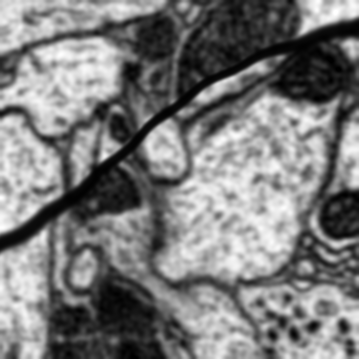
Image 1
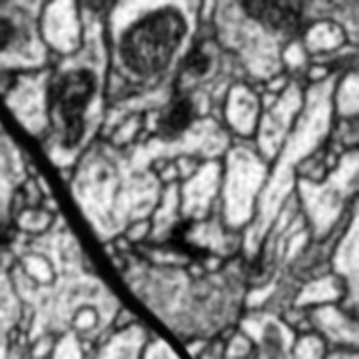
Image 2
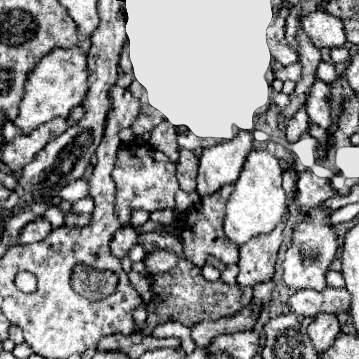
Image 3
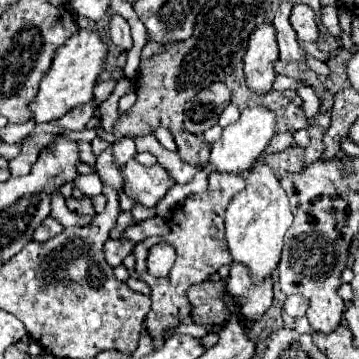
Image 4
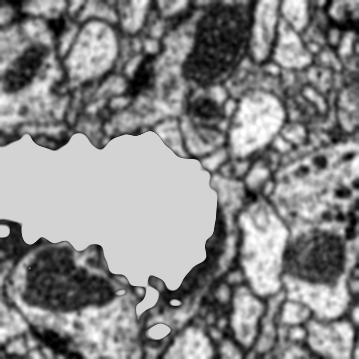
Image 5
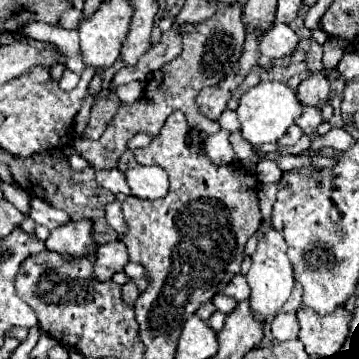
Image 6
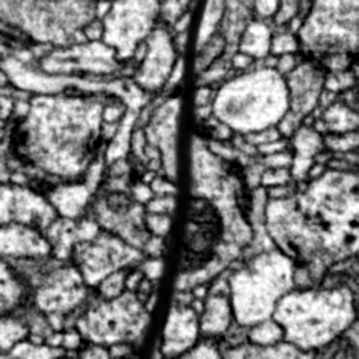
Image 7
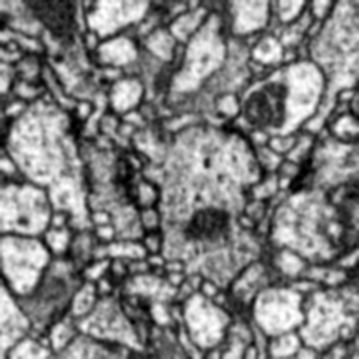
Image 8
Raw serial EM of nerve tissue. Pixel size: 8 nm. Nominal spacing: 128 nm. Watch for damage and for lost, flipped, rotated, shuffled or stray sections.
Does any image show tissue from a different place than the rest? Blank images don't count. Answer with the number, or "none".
1

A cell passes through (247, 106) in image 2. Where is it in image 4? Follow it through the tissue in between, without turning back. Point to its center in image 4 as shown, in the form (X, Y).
(262, 55)

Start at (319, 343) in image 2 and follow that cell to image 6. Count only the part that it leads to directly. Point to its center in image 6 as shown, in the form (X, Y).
(330, 220)

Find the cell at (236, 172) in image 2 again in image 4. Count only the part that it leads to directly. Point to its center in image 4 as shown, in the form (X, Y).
(256, 222)

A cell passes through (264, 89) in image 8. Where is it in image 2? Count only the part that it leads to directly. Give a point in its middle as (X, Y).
(199, 190)

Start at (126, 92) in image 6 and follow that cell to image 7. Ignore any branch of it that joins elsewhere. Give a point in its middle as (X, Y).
(62, 136)

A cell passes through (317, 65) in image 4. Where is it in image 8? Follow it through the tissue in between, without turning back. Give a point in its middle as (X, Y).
(268, 52)

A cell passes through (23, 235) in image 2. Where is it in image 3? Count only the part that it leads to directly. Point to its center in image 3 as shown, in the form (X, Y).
(57, 321)

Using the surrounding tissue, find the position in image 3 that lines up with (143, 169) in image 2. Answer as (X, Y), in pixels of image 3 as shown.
(157, 158)

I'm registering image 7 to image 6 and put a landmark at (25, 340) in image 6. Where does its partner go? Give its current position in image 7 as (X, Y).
(40, 344)

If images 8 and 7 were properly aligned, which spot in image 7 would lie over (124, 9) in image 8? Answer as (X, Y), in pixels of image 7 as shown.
(139, 13)

